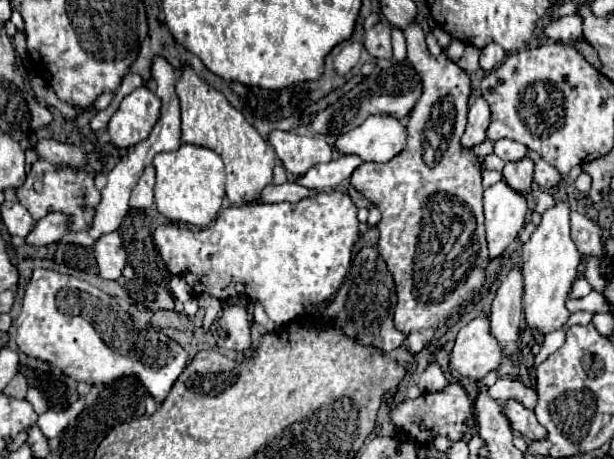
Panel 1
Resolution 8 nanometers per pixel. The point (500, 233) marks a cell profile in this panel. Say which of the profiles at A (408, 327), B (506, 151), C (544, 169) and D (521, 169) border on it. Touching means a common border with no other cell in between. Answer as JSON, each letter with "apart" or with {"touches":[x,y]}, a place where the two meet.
{"A":{"touches":[484,225]},"B":"apart","C":"apart","D":{"touches":[512,188]}}

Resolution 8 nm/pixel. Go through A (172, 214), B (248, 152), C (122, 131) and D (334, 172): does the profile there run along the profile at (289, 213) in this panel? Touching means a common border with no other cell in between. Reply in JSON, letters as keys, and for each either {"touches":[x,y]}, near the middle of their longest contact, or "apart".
{"A":{"touches":[195,226]},"B":{"touches":[241,204]},"C":"apart","D":{"touches":[324,189]}}

